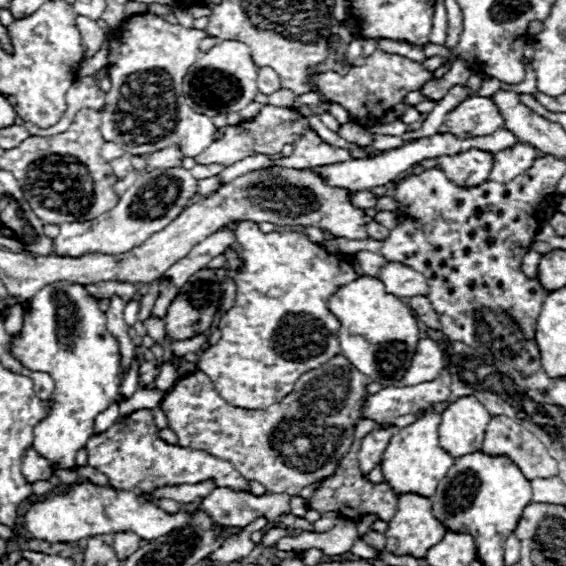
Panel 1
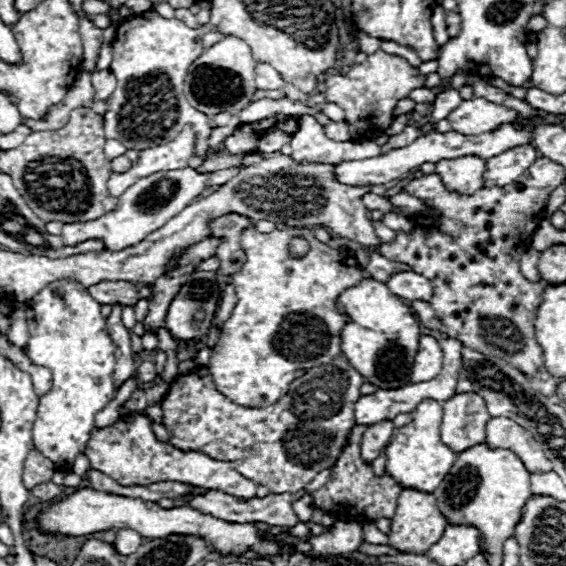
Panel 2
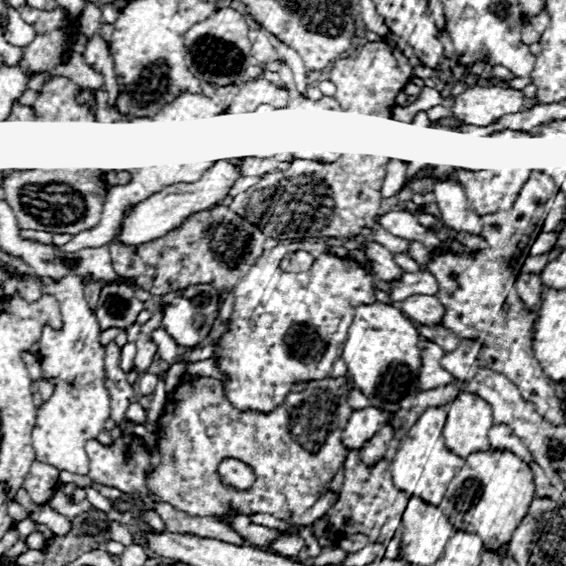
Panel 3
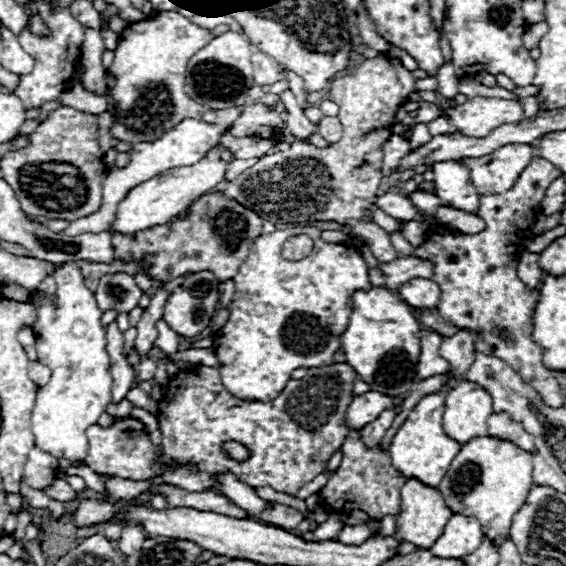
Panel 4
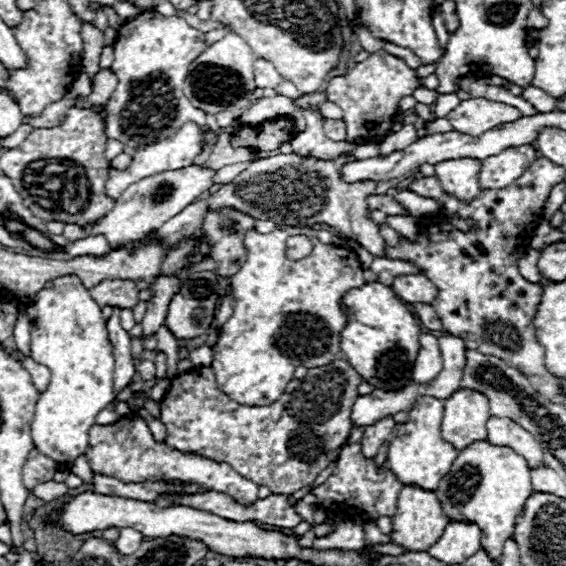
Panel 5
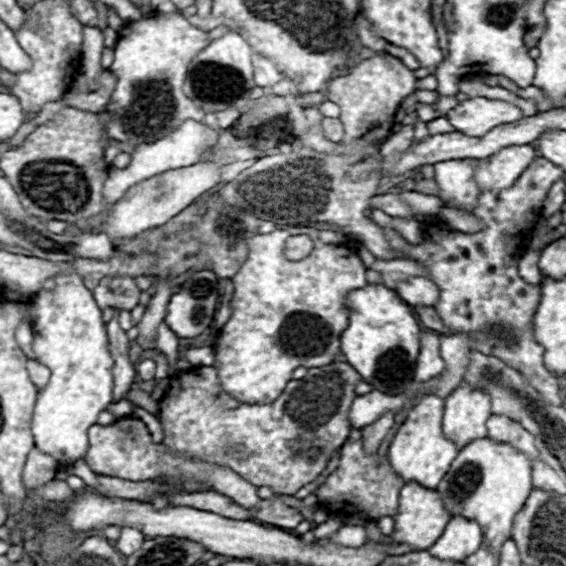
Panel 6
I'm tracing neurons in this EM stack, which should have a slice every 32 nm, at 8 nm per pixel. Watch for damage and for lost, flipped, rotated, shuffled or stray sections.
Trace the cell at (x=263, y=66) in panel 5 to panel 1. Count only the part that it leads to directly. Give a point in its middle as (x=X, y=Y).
(x=268, y=81)

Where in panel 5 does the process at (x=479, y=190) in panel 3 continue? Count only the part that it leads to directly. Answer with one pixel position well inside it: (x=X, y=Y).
(x=499, y=172)

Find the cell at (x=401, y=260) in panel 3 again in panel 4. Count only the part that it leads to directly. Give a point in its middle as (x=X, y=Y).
(x=401, y=244)

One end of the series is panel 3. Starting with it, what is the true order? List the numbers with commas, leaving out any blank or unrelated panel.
3, 4, 6, 5, 2, 1

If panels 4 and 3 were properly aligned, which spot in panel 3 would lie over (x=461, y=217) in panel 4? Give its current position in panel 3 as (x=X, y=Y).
(x=462, y=235)

